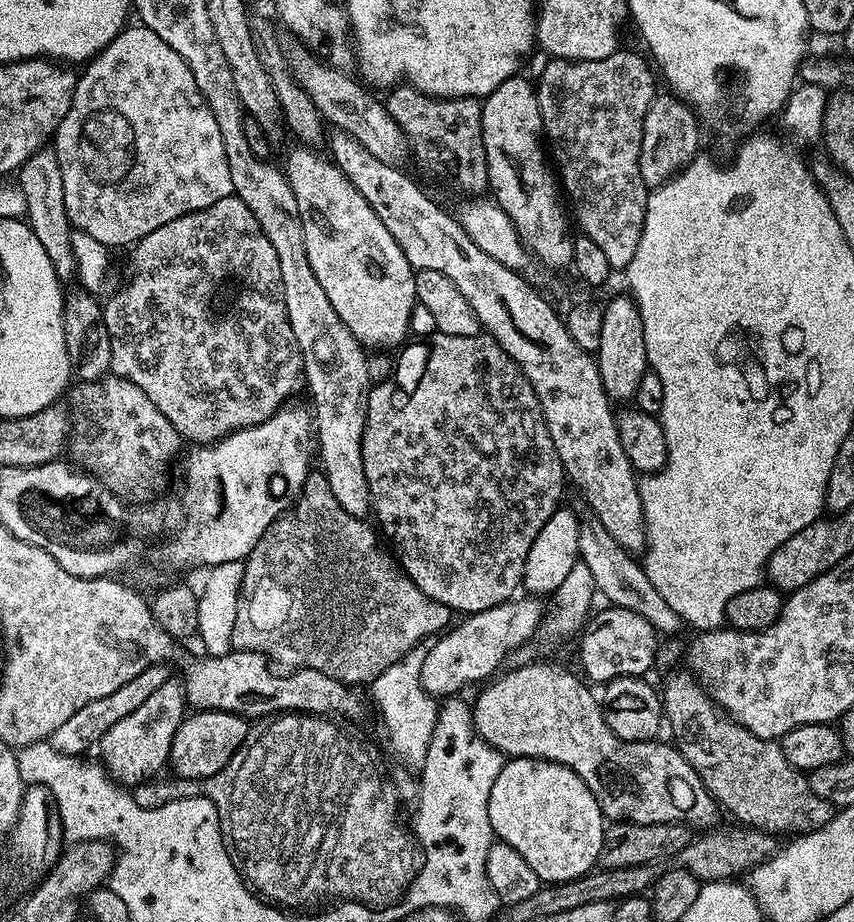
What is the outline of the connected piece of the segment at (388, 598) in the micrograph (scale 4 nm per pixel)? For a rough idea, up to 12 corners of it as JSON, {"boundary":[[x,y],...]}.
{"boundary":[[323,471],[258,538],[241,652],[368,686],[453,623]]}

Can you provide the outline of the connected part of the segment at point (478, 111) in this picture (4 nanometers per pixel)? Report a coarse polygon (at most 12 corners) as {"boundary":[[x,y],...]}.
{"boundary":[[401,82],[390,118],[426,171],[489,191],[477,97]]}

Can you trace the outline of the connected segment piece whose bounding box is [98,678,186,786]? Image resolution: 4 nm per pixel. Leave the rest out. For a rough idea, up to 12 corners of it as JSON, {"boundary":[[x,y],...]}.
{"boundary":[[169,678],[100,739],[99,759],[121,786],[168,764],[186,715]]}

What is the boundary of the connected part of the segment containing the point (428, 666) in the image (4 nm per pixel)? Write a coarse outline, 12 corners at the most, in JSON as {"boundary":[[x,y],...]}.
{"boundary":[[524,594],[465,615],[433,643],[432,697],[493,677],[546,616]]}

